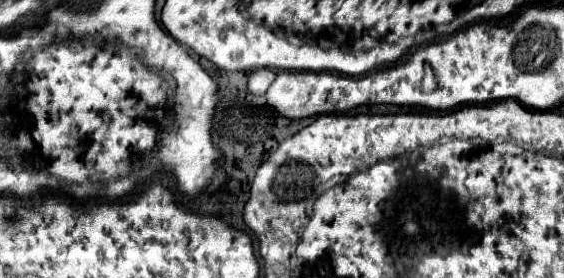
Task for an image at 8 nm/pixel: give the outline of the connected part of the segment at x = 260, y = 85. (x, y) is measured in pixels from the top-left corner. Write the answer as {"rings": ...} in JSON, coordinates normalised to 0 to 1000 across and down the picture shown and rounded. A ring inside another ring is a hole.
{"rings":[[[456,245],[441,266],[438,288],[438,324],[452,345],[466,345],[473,331],[473,317],[480,309],[480,295],[488,288],[488,259],[473,252],[473,245]]]}

